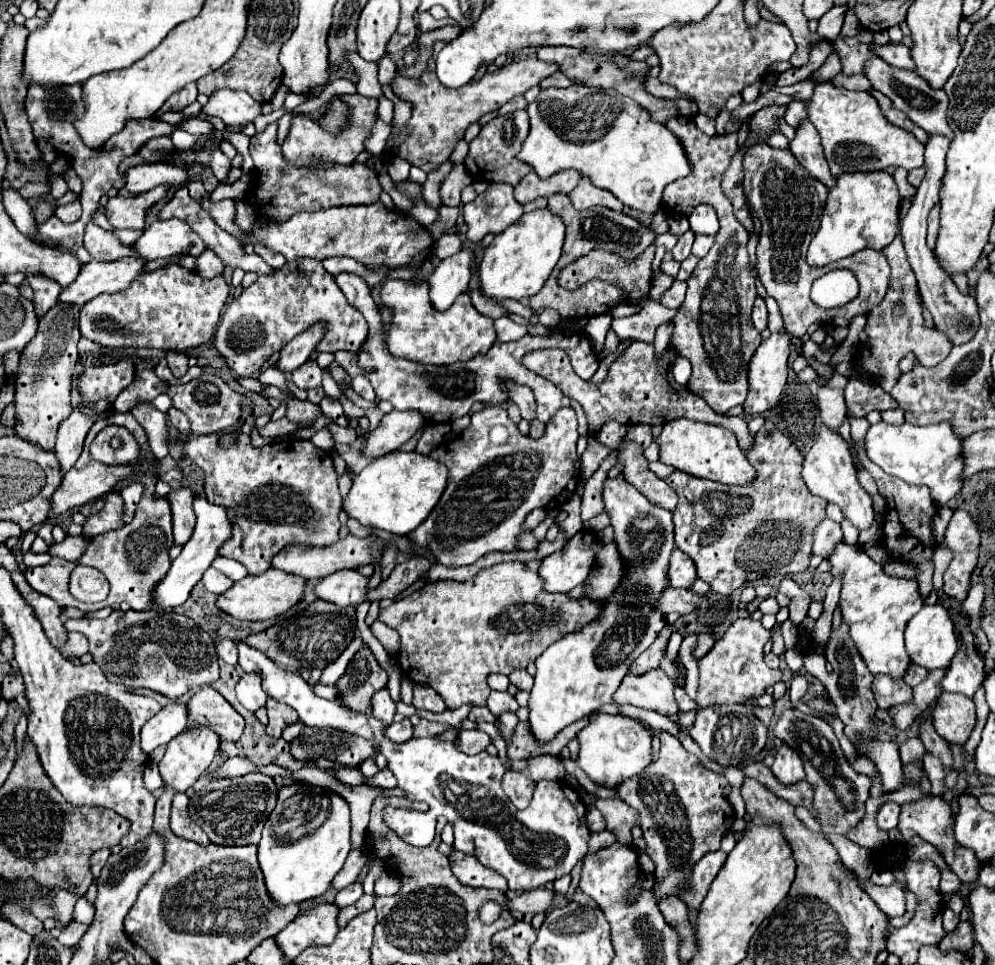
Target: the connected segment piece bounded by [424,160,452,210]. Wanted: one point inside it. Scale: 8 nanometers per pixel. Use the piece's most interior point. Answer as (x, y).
(435, 178)

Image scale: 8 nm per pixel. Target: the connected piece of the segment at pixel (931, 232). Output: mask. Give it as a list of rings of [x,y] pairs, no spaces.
[[[936,204],[932,210],[930,210],[930,216],[928,216],[928,246],[934,250],[934,244],[936,244],[936,236],[938,236],[938,212],[940,212],[940,206]]]

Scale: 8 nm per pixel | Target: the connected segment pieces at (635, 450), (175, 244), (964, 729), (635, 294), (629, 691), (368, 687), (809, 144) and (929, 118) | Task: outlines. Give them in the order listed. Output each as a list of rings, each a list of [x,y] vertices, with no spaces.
[[[620,442],[620,464],[624,464],[624,478],[640,490],[654,506],[660,506],[664,510],[674,510],[678,496],[676,492],[660,480],[650,468],[648,460],[642,454],[642,448],[632,442]]]
[[[170,218],[156,220],[148,228],[144,228],[142,236],[136,240],[136,244],[132,244],[132,250],[136,250],[136,254],[142,258],[156,260],[180,252],[200,256],[206,250],[206,246],[204,240],[196,232],[192,232],[186,222]]]
[[[942,692],[942,696],[936,700],[936,706],[934,706],[936,732],[950,744],[964,744],[970,738],[970,732],[974,730],[974,726],[976,726],[976,708],[972,698],[964,698],[964,694]]]
[[[648,246],[648,250],[644,250],[644,254],[640,254],[632,262],[626,262],[626,260],[618,258],[618,254],[612,254],[612,252],[606,252],[606,250],[592,250],[588,256],[582,256],[574,264],[566,266],[562,270],[558,282],[562,284],[562,288],[576,290],[576,288],[584,286],[592,278],[606,280],[606,282],[612,282],[614,286],[620,286],[620,290],[624,292],[624,300],[634,302],[634,300],[640,300],[640,298],[646,298],[648,296],[648,290],[650,290],[650,284],[652,284],[654,250],[656,250],[656,246]]]
[[[660,668],[640,676],[626,674],[614,694],[614,700],[620,704],[634,704],[670,716],[676,716],[678,712],[674,700],[674,684]]]
[[[362,644],[362,648],[354,654],[352,662],[348,664],[346,674],[336,682],[340,690],[340,702],[350,706],[356,712],[364,712],[368,708],[370,696],[384,688],[388,682],[386,672],[376,662],[372,650]]]
[[[804,122],[798,126],[796,138],[790,142],[790,150],[800,162],[800,166],[804,166],[808,174],[812,174],[812,178],[816,178],[818,182],[824,182],[824,186],[828,188],[836,186],[836,176],[828,170],[828,162],[820,146],[820,136],[810,122]]]
[[[872,58],[870,62],[866,62],[864,74],[866,74],[866,78],[870,78],[874,90],[880,90],[884,96],[888,96],[892,100],[894,108],[902,110],[916,126],[924,128],[928,134],[940,134],[946,138],[954,136],[954,132],[948,126],[948,118],[946,118],[948,96],[944,94],[942,88],[932,90],[932,86],[928,86],[928,82],[924,82],[916,72],[892,68],[882,58]]]

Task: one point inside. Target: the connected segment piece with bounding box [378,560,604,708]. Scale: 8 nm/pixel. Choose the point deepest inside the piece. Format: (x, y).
(455, 634)

